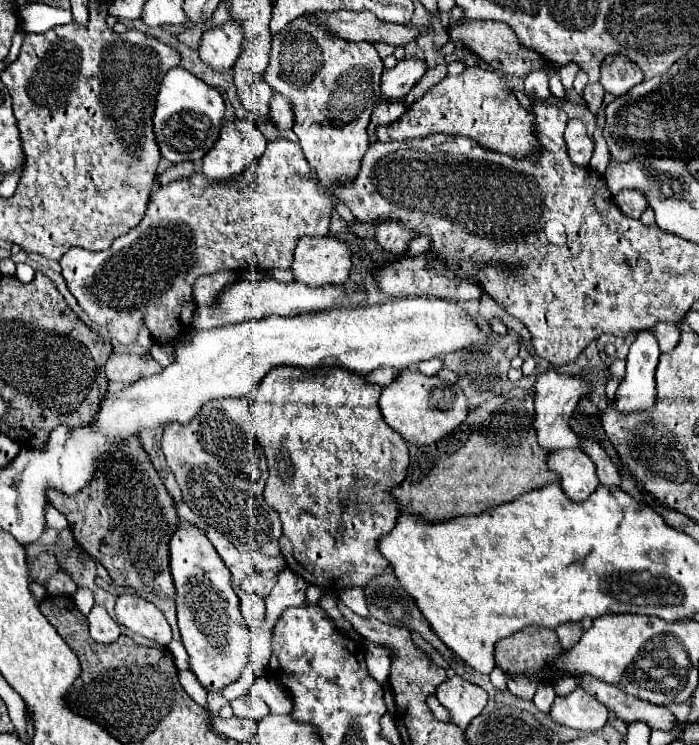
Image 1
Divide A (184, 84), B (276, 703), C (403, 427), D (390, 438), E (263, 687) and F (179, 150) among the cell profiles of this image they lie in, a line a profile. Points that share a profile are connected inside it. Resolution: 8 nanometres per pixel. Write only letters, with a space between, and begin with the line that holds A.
A F
B E
C
D

